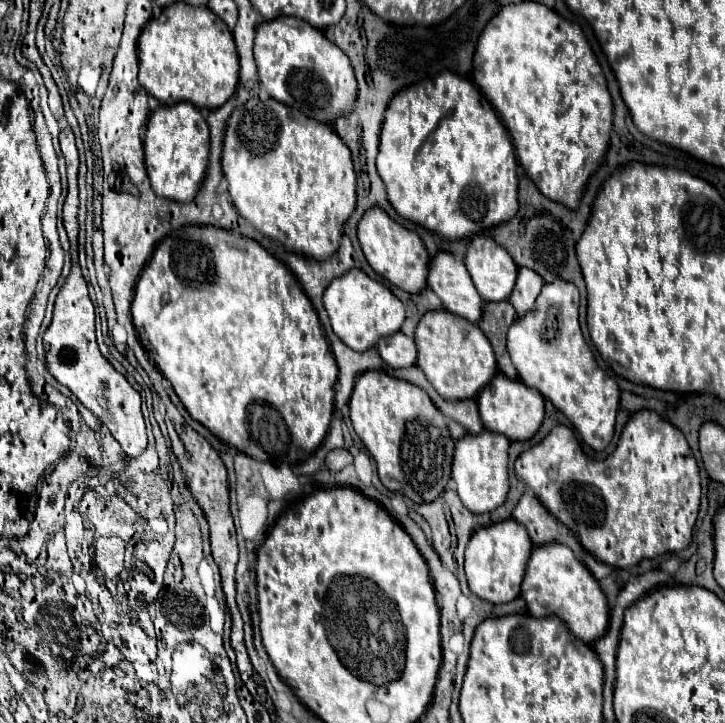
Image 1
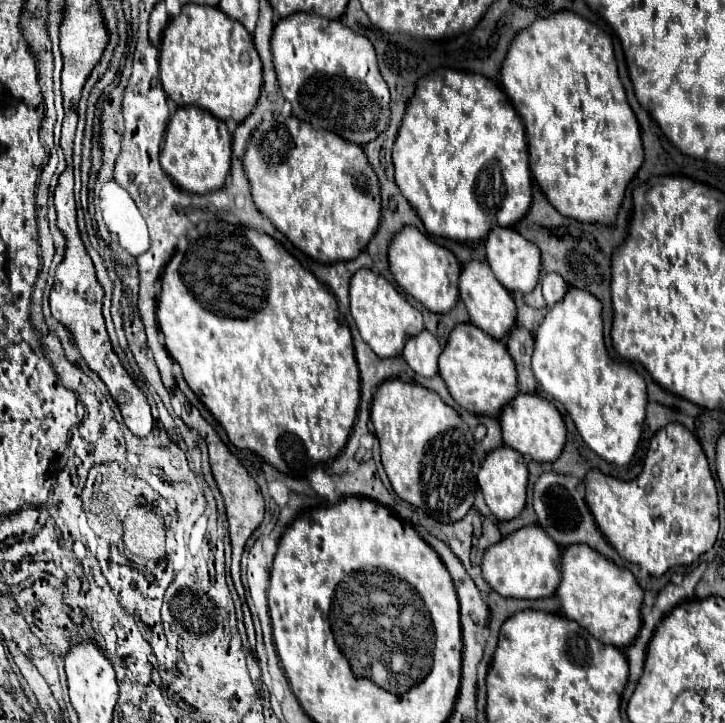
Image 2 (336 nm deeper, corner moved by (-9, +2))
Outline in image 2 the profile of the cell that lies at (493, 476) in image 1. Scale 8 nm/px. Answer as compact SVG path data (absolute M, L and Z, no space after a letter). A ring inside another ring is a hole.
M498 447L486 455L486 459L480 465L478 471L478 485L484 495L484 501L492 515L498 521L510 521L514 519L526 505L526 483L528 483L528 469L524 463L524 457L514 451L512 447Z

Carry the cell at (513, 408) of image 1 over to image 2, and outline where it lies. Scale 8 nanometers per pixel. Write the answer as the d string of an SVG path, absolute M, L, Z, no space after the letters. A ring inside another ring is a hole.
M518 393L498 415L504 445L528 455L534 461L556 461L564 443L566 443L566 425L562 421L560 411L536 393Z

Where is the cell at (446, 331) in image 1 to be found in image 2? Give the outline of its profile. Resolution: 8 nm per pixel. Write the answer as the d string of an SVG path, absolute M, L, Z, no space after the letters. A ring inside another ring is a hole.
M458 323L444 345L440 355L440 377L444 379L454 401L470 413L498 417L502 407L518 393L516 385L516 367L506 351L506 345L500 339L490 339L482 329L472 323Z

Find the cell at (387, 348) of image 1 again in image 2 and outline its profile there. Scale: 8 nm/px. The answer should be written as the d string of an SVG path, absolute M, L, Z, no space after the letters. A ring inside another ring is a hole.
M422 331L414 339L408 339L402 357L410 365L410 369L422 377L432 377L438 373L438 357L440 357L440 343L430 331Z

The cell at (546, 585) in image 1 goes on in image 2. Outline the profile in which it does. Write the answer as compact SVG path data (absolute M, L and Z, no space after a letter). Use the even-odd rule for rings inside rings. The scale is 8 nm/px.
M586 545L566 547L560 557L560 569L562 581L556 589L556 597L560 599L562 615L586 627L600 643L628 647L640 629L640 605L644 597L634 575Z

